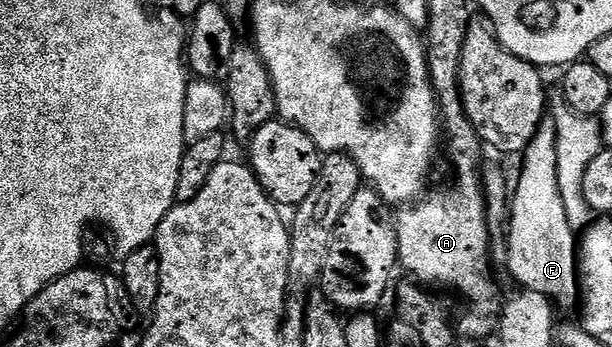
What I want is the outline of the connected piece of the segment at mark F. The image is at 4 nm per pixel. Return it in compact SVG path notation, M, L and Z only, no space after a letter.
M551 118L541 121L535 138L531 138L520 160L521 177L517 188L515 184L511 192L511 223L507 228L509 272L522 289L543 294L554 305L576 309L579 304L579 236L567 218L567 206L561 193L555 121Z

